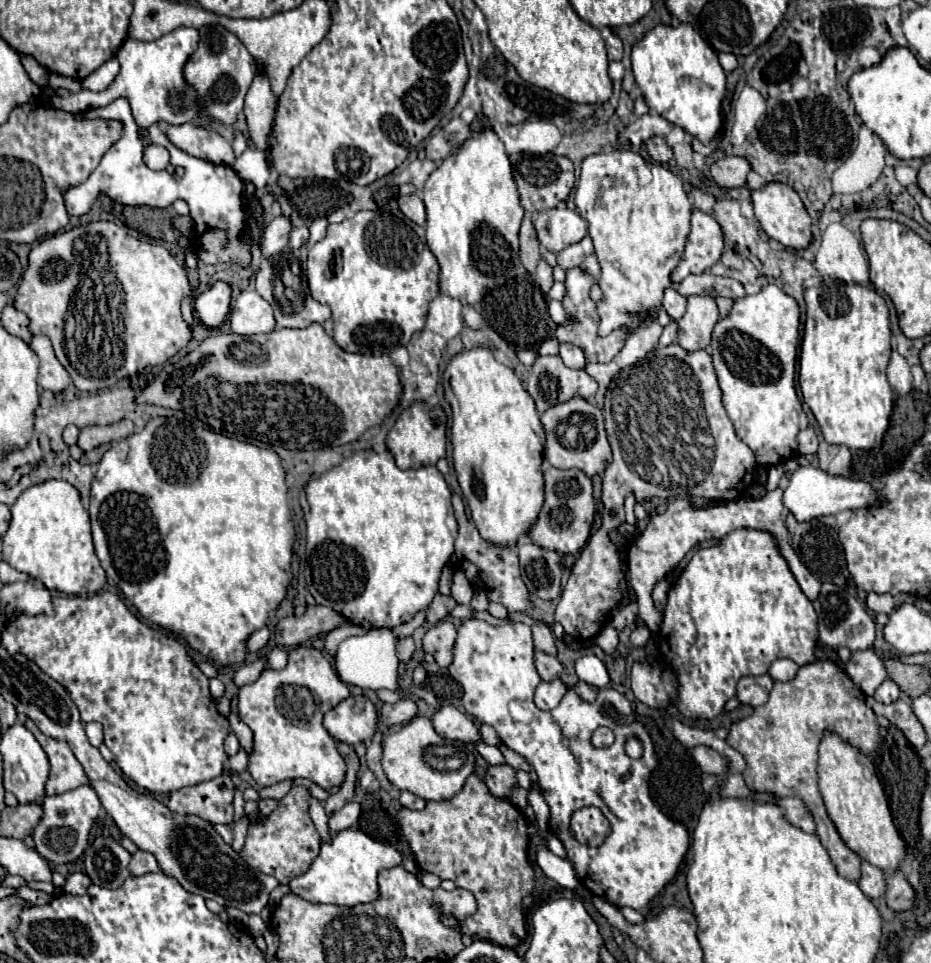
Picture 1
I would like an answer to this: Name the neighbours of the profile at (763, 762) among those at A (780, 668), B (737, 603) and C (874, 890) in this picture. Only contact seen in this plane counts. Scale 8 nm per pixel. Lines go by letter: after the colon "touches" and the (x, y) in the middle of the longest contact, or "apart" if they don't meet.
A: touches (790, 679)
B: touches (807, 663)
C: touches (860, 871)

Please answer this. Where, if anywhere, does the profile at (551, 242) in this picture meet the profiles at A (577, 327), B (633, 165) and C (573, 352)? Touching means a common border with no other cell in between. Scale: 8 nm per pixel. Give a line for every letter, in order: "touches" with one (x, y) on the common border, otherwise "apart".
A: apart
B: touches (584, 219)
C: apart

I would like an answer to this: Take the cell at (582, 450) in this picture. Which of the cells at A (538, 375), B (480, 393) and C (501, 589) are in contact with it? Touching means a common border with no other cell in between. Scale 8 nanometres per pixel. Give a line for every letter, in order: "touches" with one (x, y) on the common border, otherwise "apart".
A: touches (563, 401)
B: touches (544, 437)
C: apart

